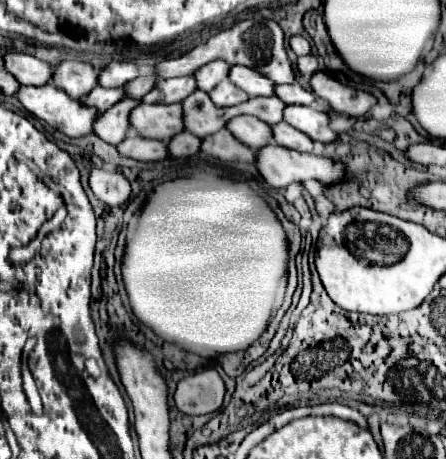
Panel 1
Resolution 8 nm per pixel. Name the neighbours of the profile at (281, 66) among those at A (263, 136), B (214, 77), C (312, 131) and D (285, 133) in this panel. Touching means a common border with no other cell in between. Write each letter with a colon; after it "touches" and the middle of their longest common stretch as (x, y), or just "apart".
A: apart
B: touches (202, 65)
C: apart
D: apart

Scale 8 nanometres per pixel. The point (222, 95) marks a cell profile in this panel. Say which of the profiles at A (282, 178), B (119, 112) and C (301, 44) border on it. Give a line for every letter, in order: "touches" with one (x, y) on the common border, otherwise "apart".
A: apart
B: apart
C: apart

